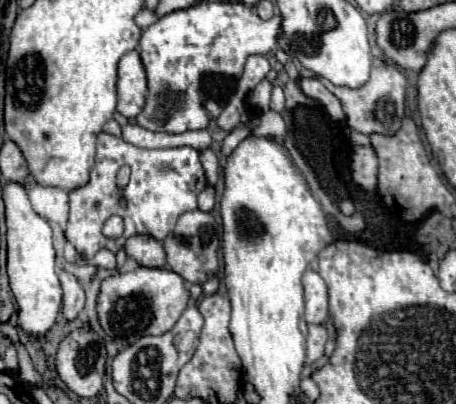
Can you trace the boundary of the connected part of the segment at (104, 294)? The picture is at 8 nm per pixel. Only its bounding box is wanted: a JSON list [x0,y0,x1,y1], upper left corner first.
[98,266,190,348]

